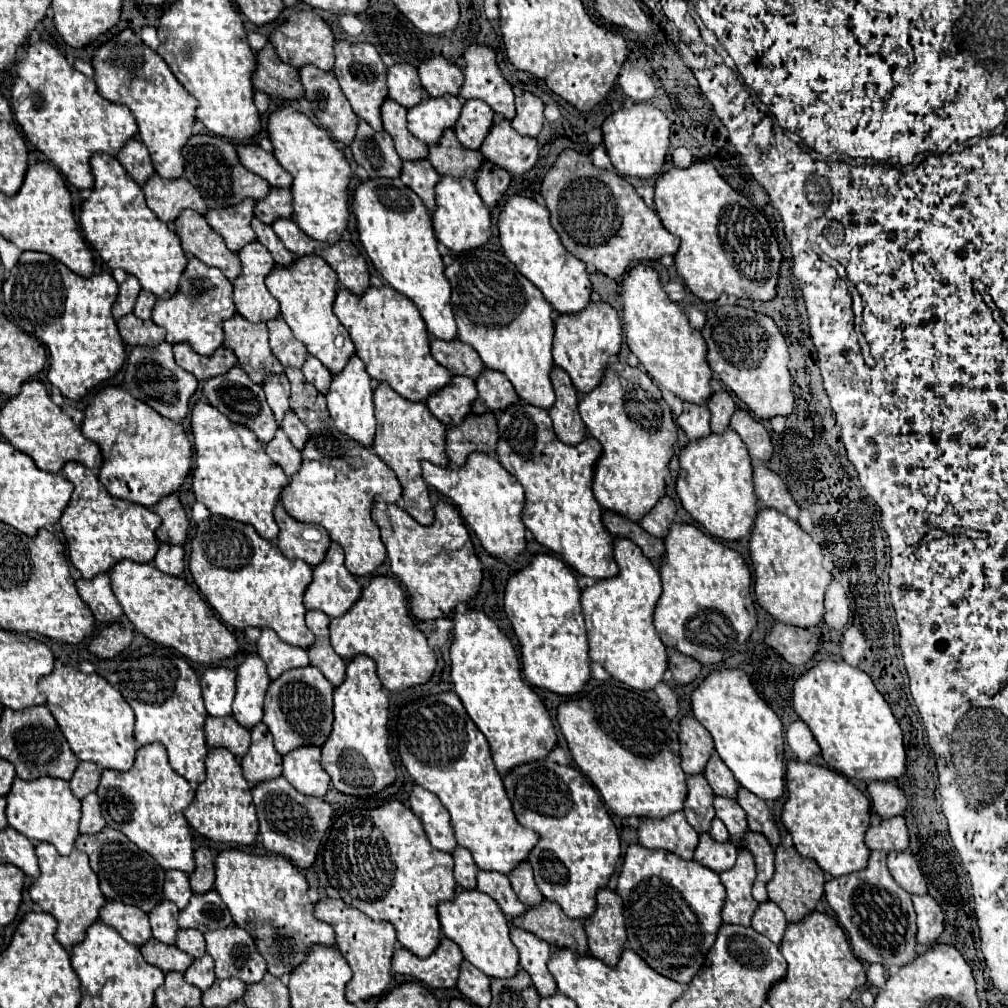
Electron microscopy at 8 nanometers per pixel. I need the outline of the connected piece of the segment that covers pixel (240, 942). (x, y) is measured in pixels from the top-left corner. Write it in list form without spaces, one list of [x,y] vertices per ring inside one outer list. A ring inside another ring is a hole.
[[[238,925],[204,933],[206,951],[214,959],[218,979],[238,977],[244,983],[256,983],[266,973],[266,963],[248,931]]]

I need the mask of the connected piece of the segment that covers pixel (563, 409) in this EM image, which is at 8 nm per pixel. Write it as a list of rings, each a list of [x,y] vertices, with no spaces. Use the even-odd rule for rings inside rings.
[[[560,367],[552,369],[550,379],[556,393],[554,405],[548,409],[554,421],[554,431],[560,441],[574,445],[586,435],[586,427],[578,415],[578,391],[574,389],[568,373]]]

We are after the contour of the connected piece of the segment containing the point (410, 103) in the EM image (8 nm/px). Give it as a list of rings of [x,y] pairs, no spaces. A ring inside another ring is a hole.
[[[398,63],[388,67],[388,95],[404,107],[414,107],[424,97],[414,65]]]

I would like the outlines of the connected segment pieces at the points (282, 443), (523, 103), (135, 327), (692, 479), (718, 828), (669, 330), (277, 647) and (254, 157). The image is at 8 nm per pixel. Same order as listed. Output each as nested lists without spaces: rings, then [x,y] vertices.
[[[278,429],[274,439],[264,445],[264,451],[274,463],[278,463],[284,469],[288,477],[294,475],[294,471],[298,471],[302,459],[300,451],[290,443],[290,439],[286,439],[286,433],[282,429]]]
[[[522,93],[516,97],[516,117],[512,119],[512,127],[520,135],[538,137],[544,123],[544,103],[540,97],[532,93]]]
[[[124,315],[122,319],[116,319],[118,331],[122,335],[122,341],[128,345],[154,345],[162,343],[164,331],[162,327],[154,325],[152,321],[142,321],[136,315]]]
[[[728,427],[724,433],[710,433],[688,441],[680,453],[680,475],[676,479],[676,493],[682,507],[714,537],[736,541],[748,537],[752,521],[758,513],[758,499],[750,483],[752,463],[740,435]]]
[[[718,817],[712,821],[710,835],[712,835],[716,841],[728,841],[728,829],[726,829],[726,825],[722,825],[722,823],[720,823],[720,819],[718,819]]]
[[[642,263],[628,269],[620,285],[620,299],[626,343],[630,351],[640,359],[644,371],[658,385],[672,391],[682,401],[704,403],[712,393],[712,371],[706,363],[706,343],[700,331],[690,327],[684,311],[664,293],[658,273]]]
[[[268,627],[262,629],[262,635],[260,635],[256,647],[258,647],[258,655],[264,659],[264,663],[268,667],[270,679],[276,679],[278,675],[282,675],[288,669],[310,665],[306,649],[284,643],[276,635],[276,631],[272,631]]]
[[[238,145],[236,153],[246,169],[264,177],[272,187],[290,187],[290,173],[284,171],[276,157],[260,145]]]

